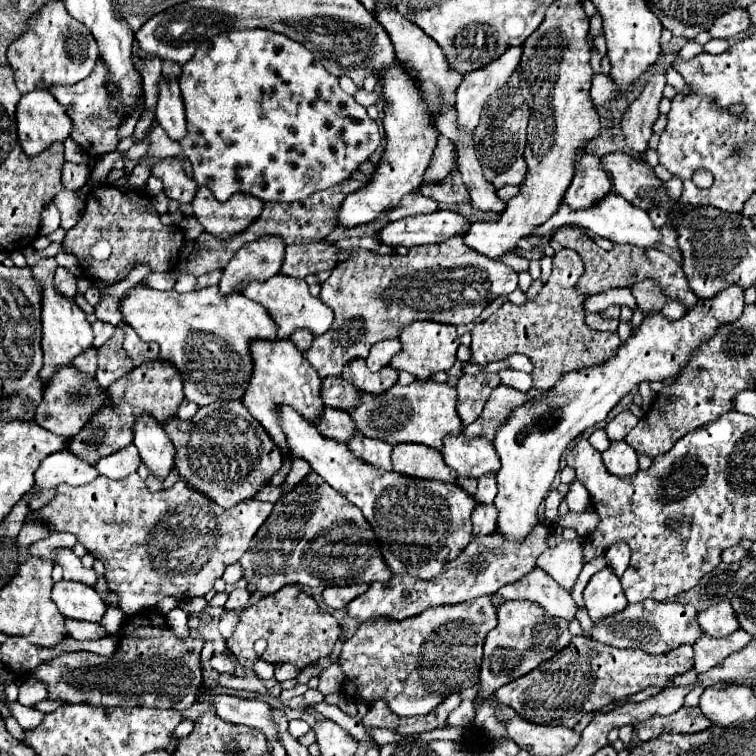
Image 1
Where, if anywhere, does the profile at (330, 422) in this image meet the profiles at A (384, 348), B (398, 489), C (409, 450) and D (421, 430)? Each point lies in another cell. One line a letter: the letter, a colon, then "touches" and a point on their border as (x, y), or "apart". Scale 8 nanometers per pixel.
A: apart
B: touches (329, 437)
C: apart
D: touches (353, 421)

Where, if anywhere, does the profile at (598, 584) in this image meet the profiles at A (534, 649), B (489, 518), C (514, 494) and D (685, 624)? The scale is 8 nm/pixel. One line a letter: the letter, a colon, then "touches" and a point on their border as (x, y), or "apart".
A: apart
B: apart
C: apart
D: touches (611, 615)

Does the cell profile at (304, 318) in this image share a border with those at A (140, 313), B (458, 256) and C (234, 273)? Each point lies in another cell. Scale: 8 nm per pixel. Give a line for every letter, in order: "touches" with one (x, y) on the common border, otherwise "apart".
A: touches (267, 312)
B: touches (333, 315)
C: touches (259, 281)

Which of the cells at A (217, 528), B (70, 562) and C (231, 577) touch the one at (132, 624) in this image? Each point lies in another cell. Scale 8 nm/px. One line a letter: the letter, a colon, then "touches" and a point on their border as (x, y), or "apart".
A: touches (139, 611)
B: apart
C: apart

